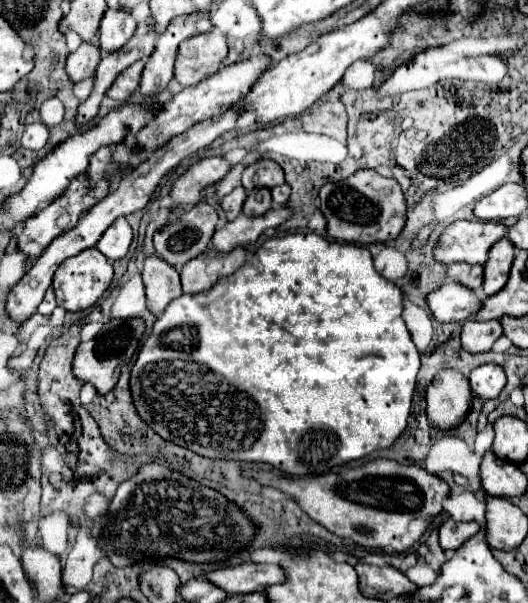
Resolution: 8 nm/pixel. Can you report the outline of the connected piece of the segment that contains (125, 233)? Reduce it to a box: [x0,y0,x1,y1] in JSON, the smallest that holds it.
[96,219,132,261]

